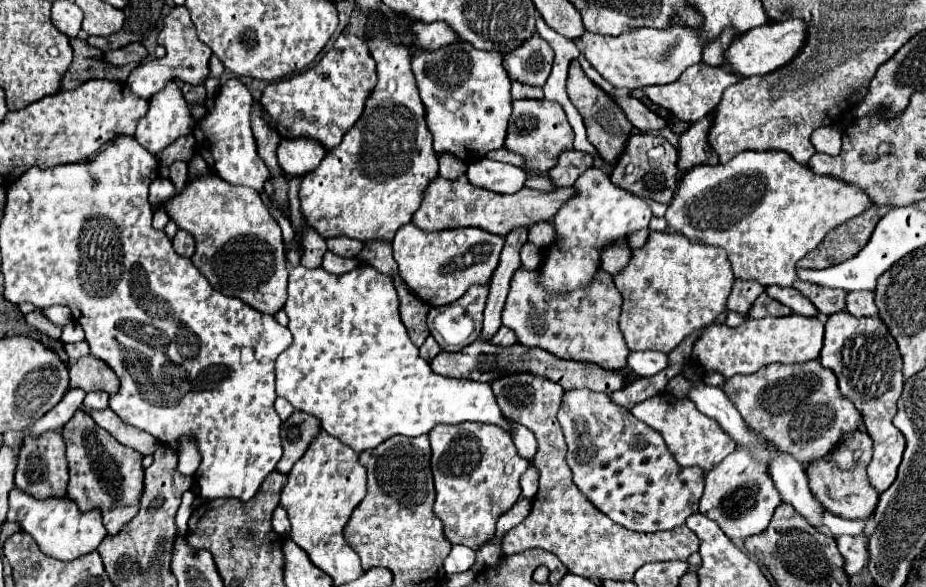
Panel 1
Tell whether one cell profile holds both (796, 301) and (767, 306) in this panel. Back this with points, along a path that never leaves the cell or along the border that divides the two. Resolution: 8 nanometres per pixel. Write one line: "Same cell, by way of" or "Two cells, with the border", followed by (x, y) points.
Two cells, with the border (765, 292), (772, 299), (775, 299), (776, 301), (779, 301), (780, 303), (783, 303), (784, 305), (790, 307), (790, 309), (792, 309), (793, 312)

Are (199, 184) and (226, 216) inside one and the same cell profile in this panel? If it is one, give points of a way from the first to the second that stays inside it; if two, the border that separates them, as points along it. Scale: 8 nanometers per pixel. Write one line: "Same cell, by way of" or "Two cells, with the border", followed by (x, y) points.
Same cell, by way of (212, 218)

